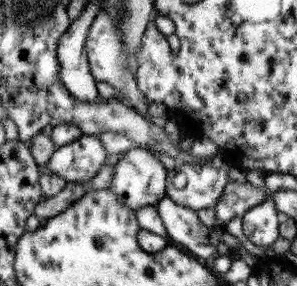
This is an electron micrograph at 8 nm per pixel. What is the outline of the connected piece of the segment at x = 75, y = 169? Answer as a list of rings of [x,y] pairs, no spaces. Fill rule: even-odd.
[[[80,137],[76,141],[70,142],[68,145],[57,147],[48,159],[46,165],[39,167],[39,174],[53,173],[61,177],[64,181],[72,183],[74,181],[82,183],[92,179],[100,167],[106,163],[107,153],[101,146],[101,141],[98,137]]]

